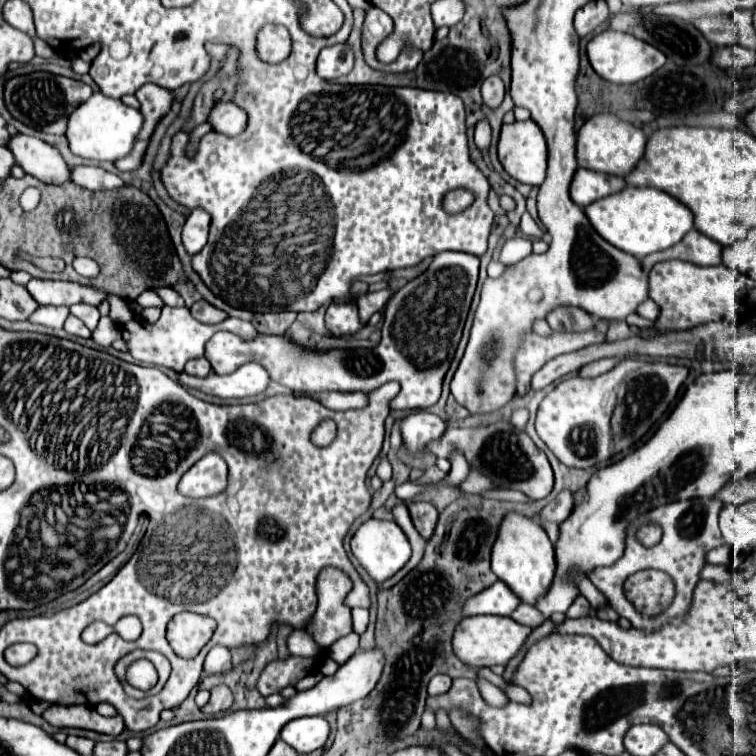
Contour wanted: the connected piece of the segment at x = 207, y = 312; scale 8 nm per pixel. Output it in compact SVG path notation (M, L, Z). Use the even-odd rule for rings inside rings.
M198 300L192 304L192 316L204 324L220 324L222 320L228 318L228 314L216 306L212 306L210 302L206 300Z

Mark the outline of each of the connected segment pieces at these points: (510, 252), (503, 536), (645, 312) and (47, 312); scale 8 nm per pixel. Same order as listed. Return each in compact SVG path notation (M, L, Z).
M516 236L516 238L510 238L510 240L504 242L498 260L500 260L504 266L512 266L512 264L520 262L522 258L526 258L530 252L532 252L532 242L530 242L528 238Z
M510 512L502 520L502 528L492 548L492 572L526 604L536 604L548 594L556 574L554 546L542 526L536 526L534 518L524 518Z
M650 300L648 306L642 304L642 306L639 306L638 310L637 312L639 312L640 316L642 316L642 318L648 318L648 320L656 320L656 318L660 316L660 306L658 306L654 300Z
M40 306L40 308L32 314L32 322L34 322L34 324L48 326L48 328L62 328L66 316L68 316L68 308Z

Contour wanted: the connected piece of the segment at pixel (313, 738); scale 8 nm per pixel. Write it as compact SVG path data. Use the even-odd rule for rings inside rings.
M322 716L296 718L288 722L280 732L280 738L302 754L310 754L322 748L328 736L330 736L330 724Z

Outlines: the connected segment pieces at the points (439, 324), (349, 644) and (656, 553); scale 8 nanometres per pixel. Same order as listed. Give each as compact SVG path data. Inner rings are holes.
M440 252L434 256L432 264L426 272L422 272L418 278L410 280L406 286L402 286L392 298L392 332L386 332L382 336L382 342L376 348L354 348L354 350L310 350L288 336L268 336L258 334L252 340L244 340L238 334L232 332L216 332L206 346L206 358L212 364L212 370L216 374L230 374L244 362L260 362L270 372L272 380L278 384L284 384L292 390L338 390L338 392L370 392L384 382L396 380L400 382L402 390L392 400L392 410L426 410L434 406L440 398L442 380L444 374L450 368L450 362L454 358L454 352L458 348L462 328L470 310L470 302L476 290L478 280L478 258L466 252Z
M350 632L348 636L342 636L340 640L336 640L330 648L328 654L332 660L336 660L338 664L344 664L354 652L358 650L358 634Z
M692 498L692 500L678 500L678 502L668 502L664 506L658 506L646 514L642 514L636 520L632 521L628 528L626 528L626 550L624 550L624 558L620 558L620 562L614 562L612 566L600 566L600 568L594 568L588 578L592 580L592 584L602 590L602 594L608 598L610 606L614 606L614 610L618 610L620 616L628 618L632 622L632 626L640 626L642 630L656 630L656 626L660 626L660 622L668 622L668 618L676 618L676 614L684 614L690 606L690 600L692 600L692 592L700 580L700 570L702 566L706 564L704 560L704 554L720 544L724 544L722 540L722 534L720 534L720 528L718 528L718 514L722 510L722 502L718 498ZM644 522L656 522L662 526L664 530L664 536L662 540L652 546L652 548L646 548L642 546L634 532L640 524ZM648 568L654 568L654 570L662 570L666 574L672 576L674 580L674 586L676 586L676 596L672 600L672 604L662 612L658 614L656 618L648 618L648 616L642 616L636 606L624 596L624 582L628 576L640 572L640 570L648 570Z

